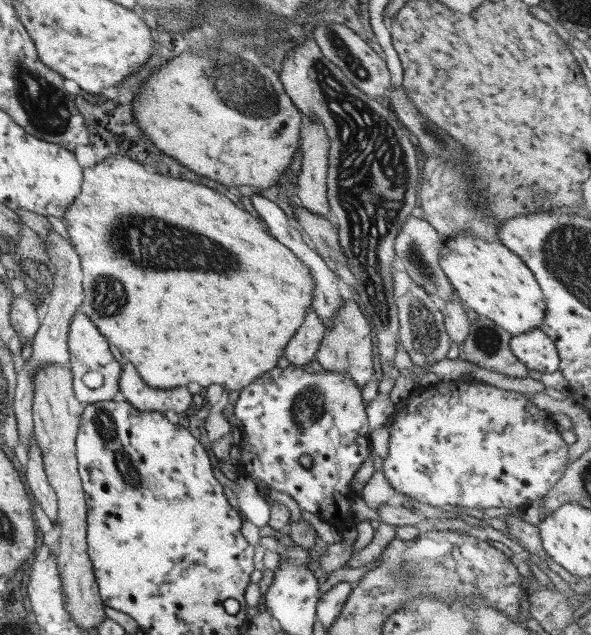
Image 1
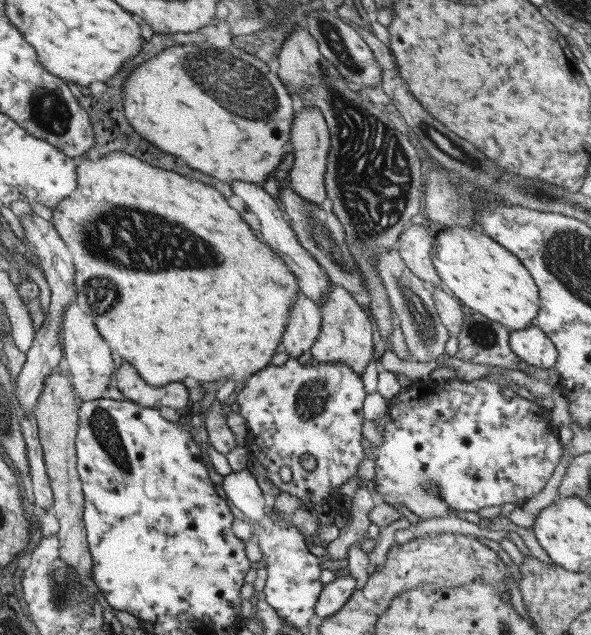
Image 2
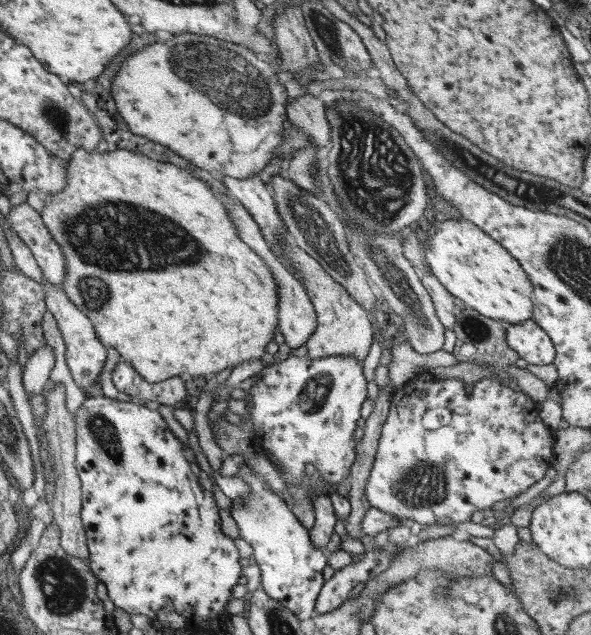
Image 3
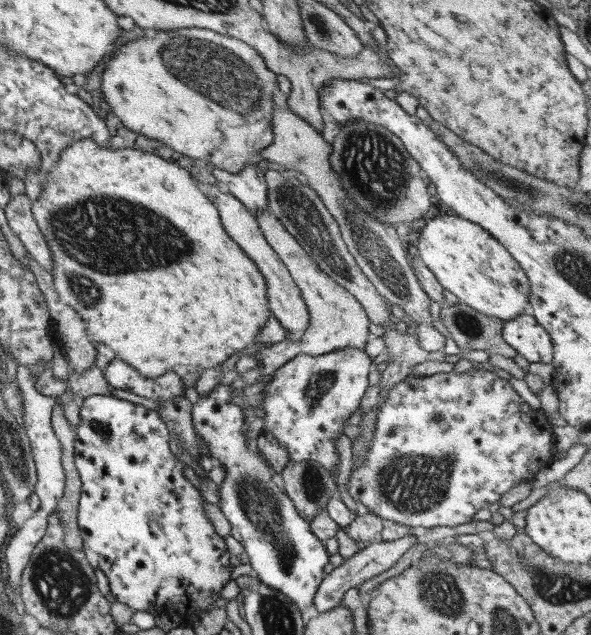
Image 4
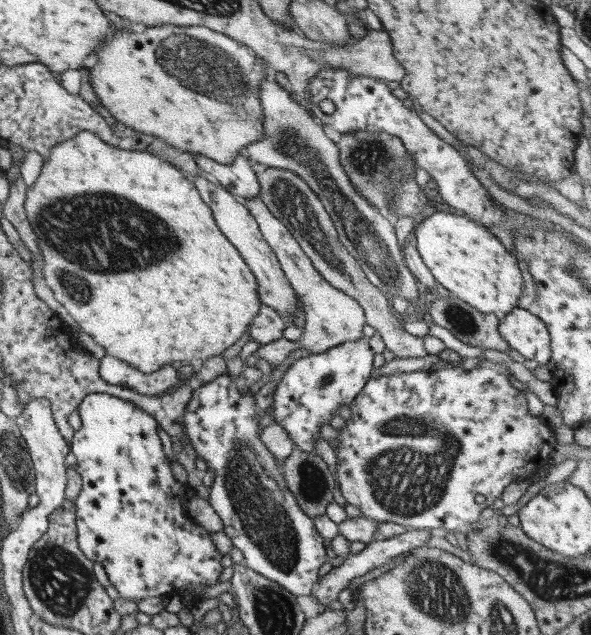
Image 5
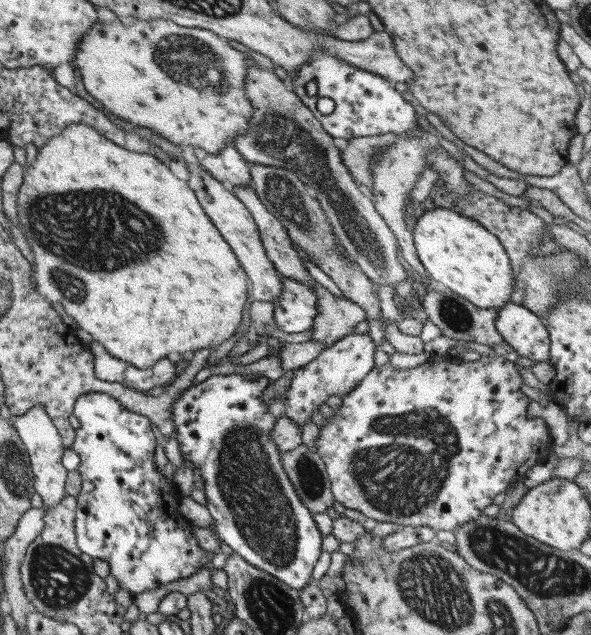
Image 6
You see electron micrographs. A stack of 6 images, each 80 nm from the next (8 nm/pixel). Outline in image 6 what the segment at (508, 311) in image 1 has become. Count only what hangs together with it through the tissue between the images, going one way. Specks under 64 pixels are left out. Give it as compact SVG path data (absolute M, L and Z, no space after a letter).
M442 207L427 208L411 230L419 262L429 278L473 304L477 309L499 310L510 302L514 274L501 243L476 220Z

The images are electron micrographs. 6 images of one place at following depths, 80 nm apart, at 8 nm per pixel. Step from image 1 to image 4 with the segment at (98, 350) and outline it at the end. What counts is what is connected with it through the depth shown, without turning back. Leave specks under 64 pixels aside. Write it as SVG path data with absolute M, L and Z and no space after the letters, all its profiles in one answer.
M26 253L26 259L38 289L44 297L49 316L54 321L68 366L75 372L93 366L97 352L88 336L85 321L70 306L60 301L59 294L54 290L52 274L43 270L30 258L29 253Z

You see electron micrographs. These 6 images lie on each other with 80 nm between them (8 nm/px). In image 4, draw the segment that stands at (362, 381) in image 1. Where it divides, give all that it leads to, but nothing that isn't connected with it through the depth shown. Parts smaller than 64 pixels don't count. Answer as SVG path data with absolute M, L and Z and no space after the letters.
M267 208L256 210L256 214L253 216L255 216L256 224L259 226L264 240L278 254L293 282L299 287L301 298L303 298L303 302L307 306L307 314L309 314L308 327L297 342L284 339L271 344L267 349L265 347L256 349L255 355L251 358L252 361L258 361L262 364L261 368L258 368L259 380L276 371L284 362L297 354L321 356L334 350L348 348L348 346L363 349L370 338L370 333L367 331L370 320L354 296L351 296L342 286L329 278L313 262L313 259L303 250L302 246L281 227L281 223L269 213Z

